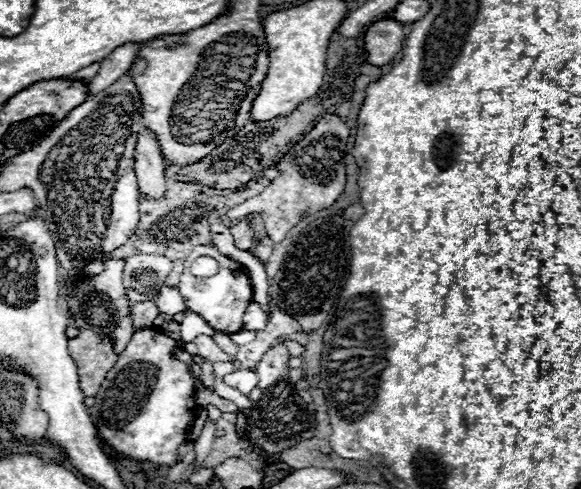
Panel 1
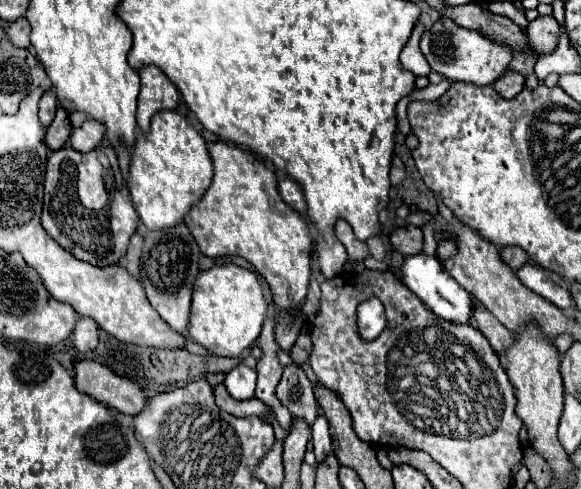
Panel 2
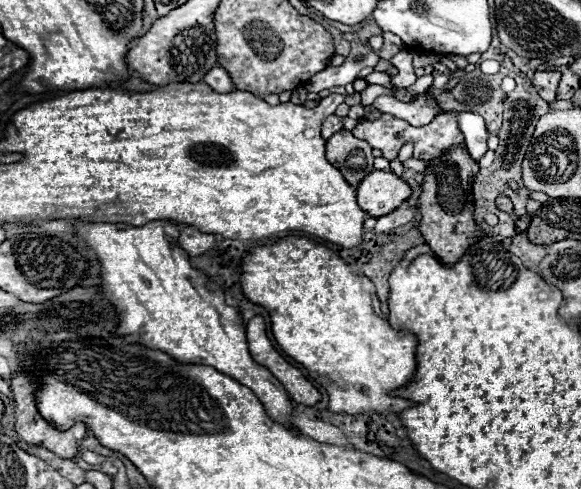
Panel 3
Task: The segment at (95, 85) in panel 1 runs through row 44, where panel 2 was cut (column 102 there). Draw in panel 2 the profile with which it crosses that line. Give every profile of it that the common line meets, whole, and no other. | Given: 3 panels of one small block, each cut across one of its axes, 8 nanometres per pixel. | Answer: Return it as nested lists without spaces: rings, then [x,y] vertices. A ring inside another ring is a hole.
[[[90,118],[90,120],[86,120],[80,128],[74,128],[74,130],[72,130],[70,144],[72,144],[74,150],[86,154],[86,152],[90,152],[92,148],[96,148],[96,146],[102,142],[104,132],[106,132],[104,124],[100,124],[98,120],[92,120],[92,118]]]

